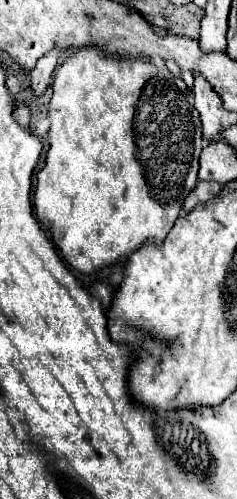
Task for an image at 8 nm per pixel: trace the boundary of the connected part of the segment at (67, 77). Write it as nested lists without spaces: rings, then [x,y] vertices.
[[[80,48],[70,58],[64,60],[64,64],[58,66],[54,82],[52,82],[52,100],[48,108],[50,118],[50,130],[48,130],[48,144],[50,150],[46,152],[46,164],[36,174],[36,190],[34,190],[34,210],[38,222],[50,230],[52,242],[58,246],[64,260],[78,270],[80,274],[92,274],[106,266],[116,264],[120,258],[136,252],[140,246],[144,246],[148,240],[154,240],[154,244],[160,244],[170,228],[174,226],[176,218],[180,216],[180,210],[184,206],[184,198],[188,192],[194,190],[198,182],[198,156],[202,152],[202,130],[200,130],[200,116],[194,108],[194,94],[188,90],[182,78],[176,78],[168,72],[164,62],[138,62],[138,58],[120,58],[102,52],[100,48]]]

